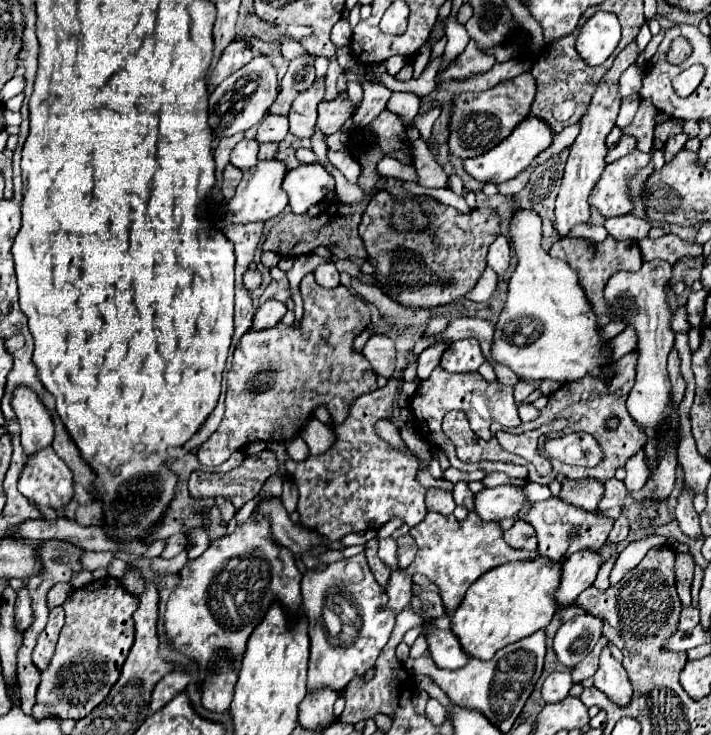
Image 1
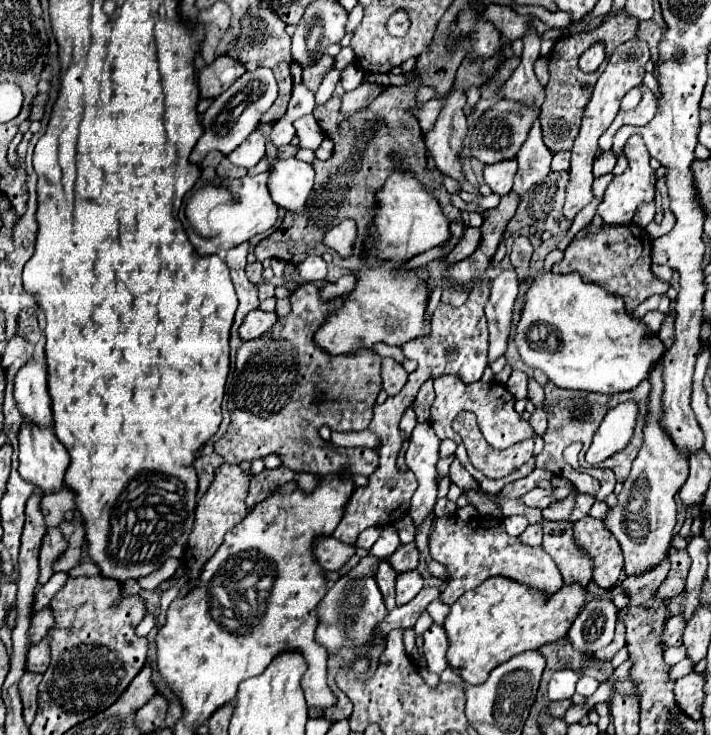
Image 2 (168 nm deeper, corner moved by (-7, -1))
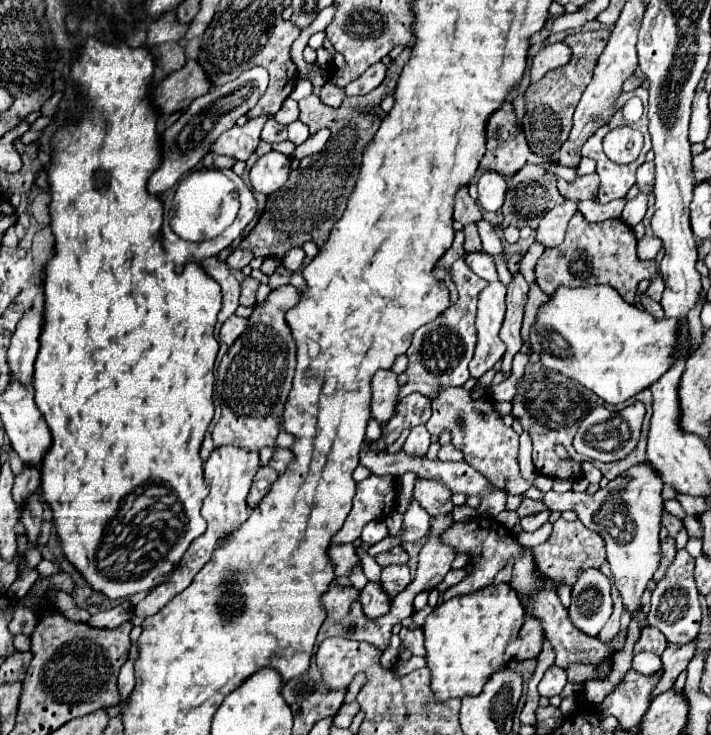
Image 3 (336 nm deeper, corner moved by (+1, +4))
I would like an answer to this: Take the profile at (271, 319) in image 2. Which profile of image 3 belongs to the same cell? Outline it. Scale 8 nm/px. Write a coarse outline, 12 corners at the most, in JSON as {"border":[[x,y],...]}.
{"border":[[231,316],[219,336],[231,346],[243,334],[247,320]]}

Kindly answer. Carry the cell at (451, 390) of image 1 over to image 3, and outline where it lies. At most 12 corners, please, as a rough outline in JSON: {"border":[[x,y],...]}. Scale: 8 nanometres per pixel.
{"border":[[465,388],[433,400],[431,435],[451,432],[465,462],[495,488],[552,489],[519,474],[519,434],[489,396]]}

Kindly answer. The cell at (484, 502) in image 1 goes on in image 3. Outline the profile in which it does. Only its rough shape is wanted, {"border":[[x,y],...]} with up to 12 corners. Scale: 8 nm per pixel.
{"border":[[629,468],[597,494],[549,490],[607,544],[613,582],[645,628],[657,570],[661,480]]}

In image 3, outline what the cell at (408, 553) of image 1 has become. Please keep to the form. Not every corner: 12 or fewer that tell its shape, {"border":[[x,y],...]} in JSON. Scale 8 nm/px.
{"border":[[401,546],[377,554],[377,564],[407,564],[409,556]]}

